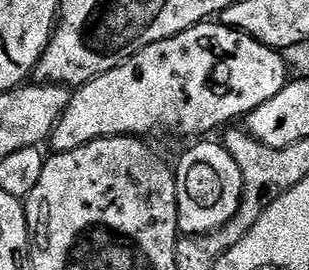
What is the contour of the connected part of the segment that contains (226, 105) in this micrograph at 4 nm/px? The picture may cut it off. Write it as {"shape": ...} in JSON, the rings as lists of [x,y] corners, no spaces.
{"shape":[[[207,21],[205,23],[198,24],[197,27],[190,27],[185,31],[184,33],[180,33],[179,35],[173,35],[172,37],[168,37],[164,41],[156,41],[156,45],[148,45],[144,50],[142,50],[140,53],[136,53],[132,58],[130,58],[128,61],[124,61],[119,67],[116,69],[112,69],[108,73],[104,73],[100,77],[96,77],[92,81],[88,81],[87,83],[83,83],[81,87],[77,88],[73,92],[73,95],[71,96],[70,103],[67,105],[66,110],[62,113],[61,118],[58,121],[58,124],[55,125],[54,131],[51,133],[48,143],[49,146],[54,146],[53,150],[55,152],[59,151],[71,151],[72,149],[80,149],[80,145],[88,145],[92,141],[96,141],[97,139],[101,139],[103,137],[109,137],[111,135],[129,135],[131,137],[146,137],[146,134],[149,133],[149,131],[175,131],[178,135],[198,135],[194,137],[206,137],[209,135],[206,135],[209,133],[209,131],[214,131],[217,129],[217,127],[225,128],[227,125],[225,123],[230,123],[233,121],[233,119],[241,120],[243,117],[251,115],[255,109],[257,109],[260,105],[264,105],[264,101],[272,101],[272,97],[276,97],[276,93],[280,93],[280,89],[284,89],[288,82],[288,74],[286,75],[286,63],[284,60],[281,59],[279,52],[275,50],[273,47],[265,47],[264,44],[262,44],[260,41],[256,41],[253,39],[252,36],[244,34],[242,31],[235,31],[233,27],[224,27],[222,26],[221,22],[218,21]]]}

